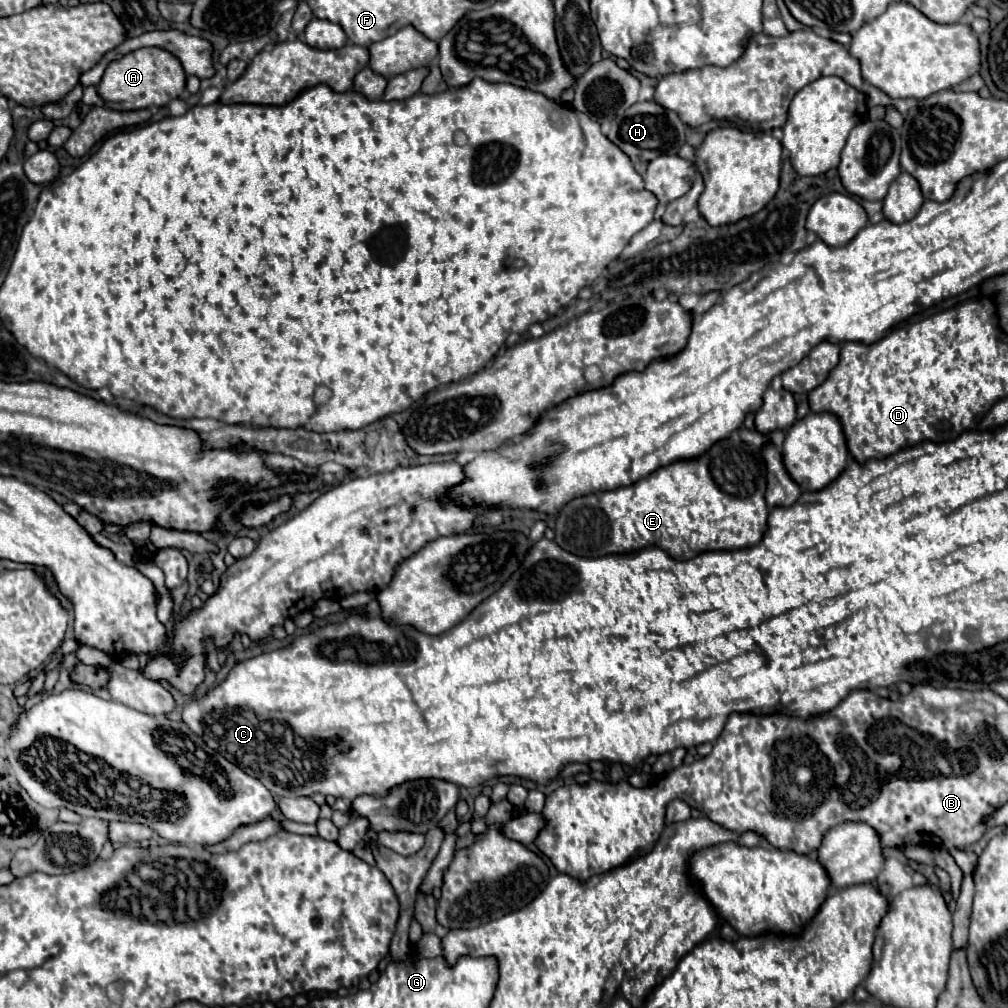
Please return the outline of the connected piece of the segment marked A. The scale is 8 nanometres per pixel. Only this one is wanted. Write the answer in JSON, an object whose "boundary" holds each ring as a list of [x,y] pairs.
{"boundary":[[[144,47],[136,49],[122,59],[116,59],[108,65],[100,85],[98,95],[102,97],[104,105],[108,109],[116,111],[134,111],[134,109],[146,109],[146,107],[164,107],[172,99],[180,97],[186,87],[186,73],[176,57],[172,53],[160,49],[160,47]]]}

